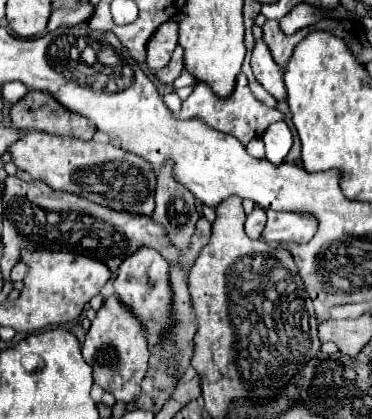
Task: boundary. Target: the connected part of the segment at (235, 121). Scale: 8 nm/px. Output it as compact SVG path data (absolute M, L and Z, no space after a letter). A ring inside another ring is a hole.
M239 75L237 77L237 85L235 85L235 91L229 99L219 99L217 95L213 95L213 91L205 85L205 83L197 83L193 93L183 101L183 107L179 111L179 117L181 119L191 119L191 117L201 117L207 125L211 125L213 129L217 131L223 131L223 133L229 133L229 135L235 135L243 145L247 145L251 139L255 137L261 137L265 133L265 129L275 123L275 121L281 121L283 115L277 111L277 109L271 109L267 107L265 103L261 103L249 89L247 85L247 77L245 75Z

